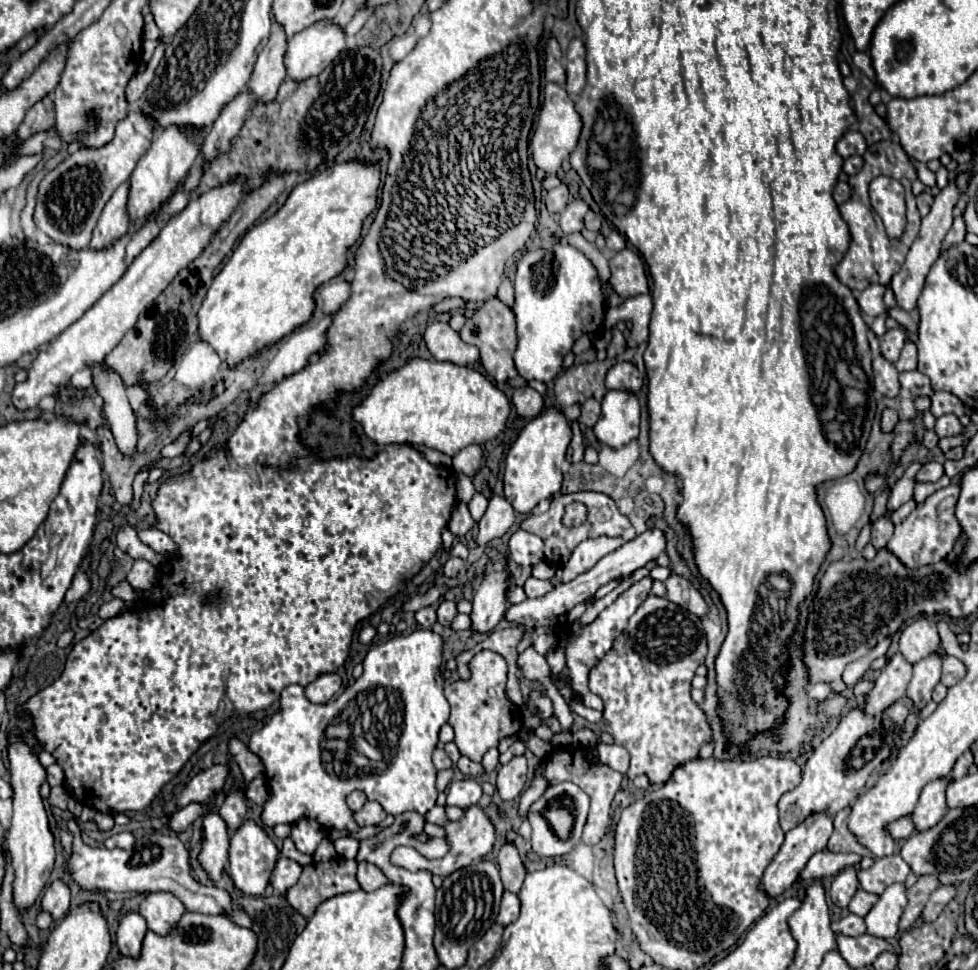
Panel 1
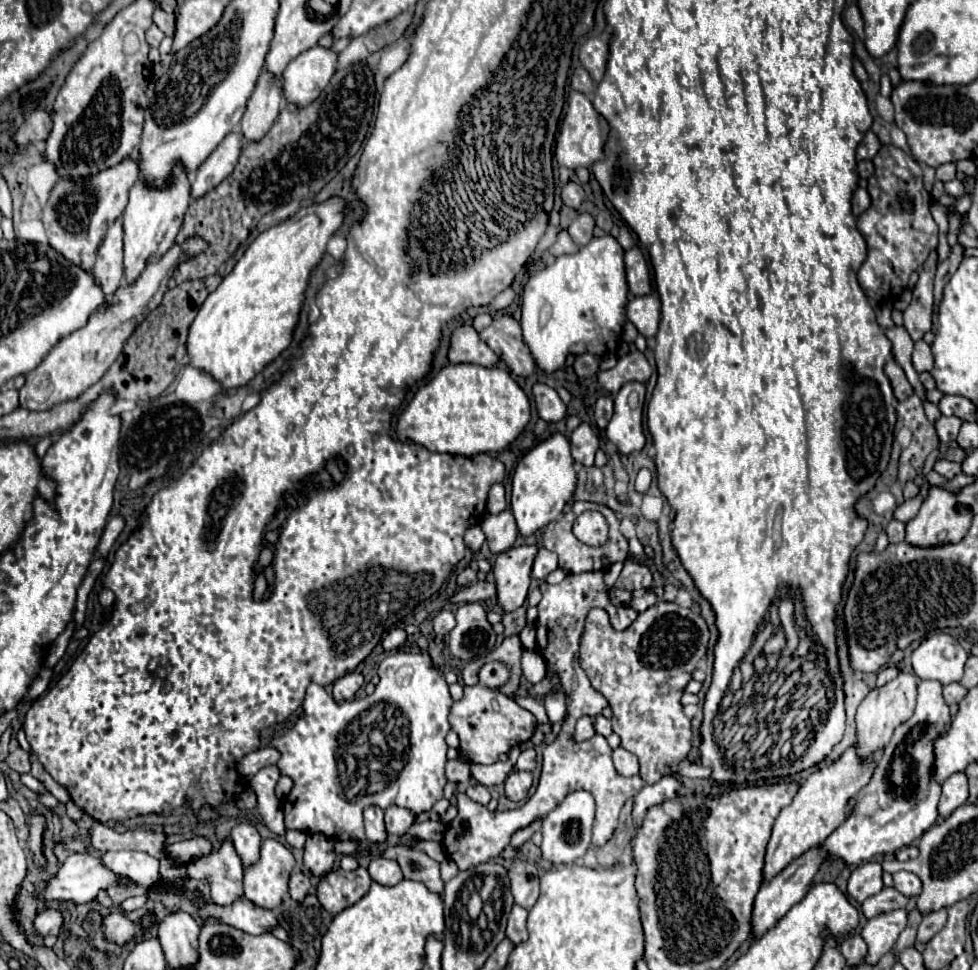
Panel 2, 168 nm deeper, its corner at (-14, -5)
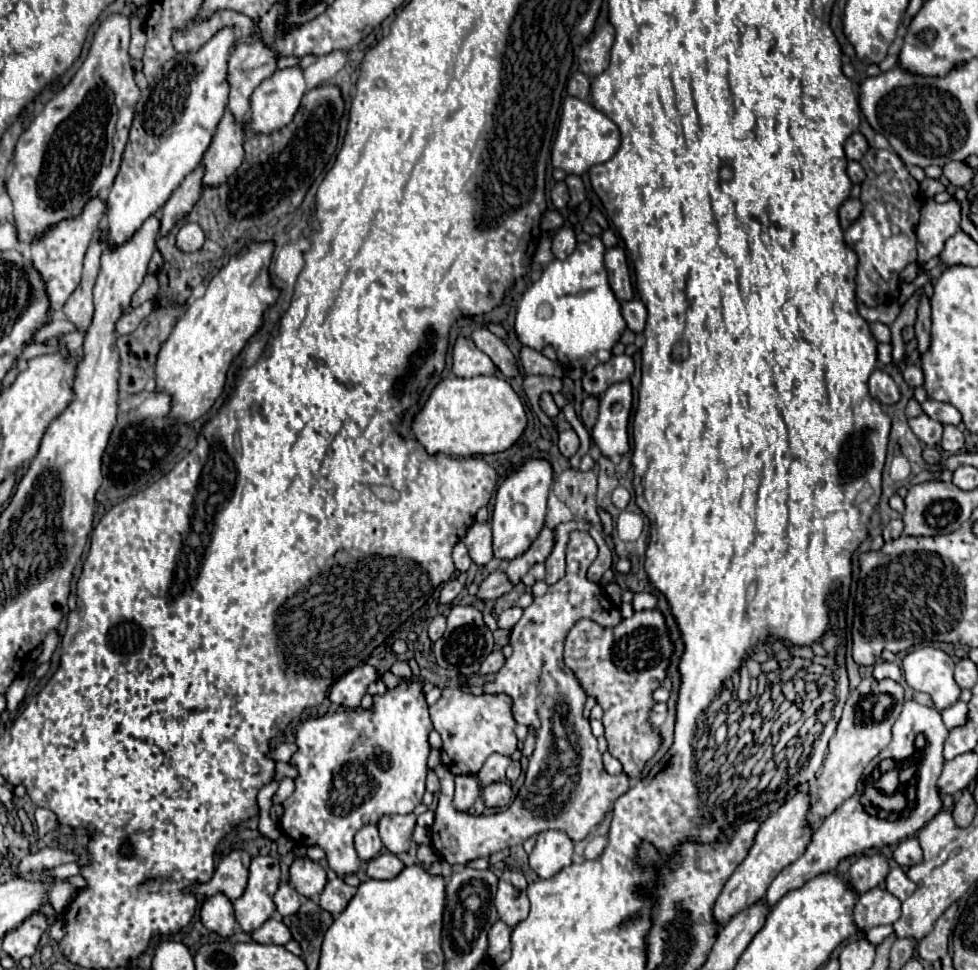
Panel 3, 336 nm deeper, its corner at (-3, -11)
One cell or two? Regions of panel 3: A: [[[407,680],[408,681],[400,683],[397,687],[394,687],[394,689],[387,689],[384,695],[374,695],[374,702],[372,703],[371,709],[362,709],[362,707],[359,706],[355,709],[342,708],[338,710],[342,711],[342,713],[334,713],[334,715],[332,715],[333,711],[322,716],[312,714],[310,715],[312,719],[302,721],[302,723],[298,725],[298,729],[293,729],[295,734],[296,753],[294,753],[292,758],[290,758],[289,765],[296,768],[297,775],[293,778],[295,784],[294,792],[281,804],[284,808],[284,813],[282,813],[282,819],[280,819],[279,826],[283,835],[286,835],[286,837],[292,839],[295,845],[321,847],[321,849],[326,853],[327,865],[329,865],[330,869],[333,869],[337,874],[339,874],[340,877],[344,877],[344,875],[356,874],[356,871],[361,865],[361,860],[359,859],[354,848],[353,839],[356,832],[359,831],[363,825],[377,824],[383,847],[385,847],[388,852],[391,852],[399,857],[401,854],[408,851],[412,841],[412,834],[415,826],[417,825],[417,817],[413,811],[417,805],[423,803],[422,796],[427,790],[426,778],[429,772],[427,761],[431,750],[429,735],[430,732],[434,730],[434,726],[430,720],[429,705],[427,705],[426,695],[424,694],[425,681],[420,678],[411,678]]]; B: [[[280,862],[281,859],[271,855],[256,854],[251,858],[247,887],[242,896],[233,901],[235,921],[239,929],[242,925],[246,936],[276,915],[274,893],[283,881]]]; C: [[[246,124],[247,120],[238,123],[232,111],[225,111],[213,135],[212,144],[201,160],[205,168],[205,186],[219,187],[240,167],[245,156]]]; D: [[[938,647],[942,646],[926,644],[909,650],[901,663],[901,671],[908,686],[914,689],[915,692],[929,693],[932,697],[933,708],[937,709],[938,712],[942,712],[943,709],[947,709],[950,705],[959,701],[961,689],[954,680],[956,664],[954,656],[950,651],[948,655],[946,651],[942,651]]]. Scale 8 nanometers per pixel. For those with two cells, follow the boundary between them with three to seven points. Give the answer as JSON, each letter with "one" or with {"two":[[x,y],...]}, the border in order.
{"A":{"two":[[412,813],[384,814],[377,823]]},"B":"one","C":"one","D":"one"}

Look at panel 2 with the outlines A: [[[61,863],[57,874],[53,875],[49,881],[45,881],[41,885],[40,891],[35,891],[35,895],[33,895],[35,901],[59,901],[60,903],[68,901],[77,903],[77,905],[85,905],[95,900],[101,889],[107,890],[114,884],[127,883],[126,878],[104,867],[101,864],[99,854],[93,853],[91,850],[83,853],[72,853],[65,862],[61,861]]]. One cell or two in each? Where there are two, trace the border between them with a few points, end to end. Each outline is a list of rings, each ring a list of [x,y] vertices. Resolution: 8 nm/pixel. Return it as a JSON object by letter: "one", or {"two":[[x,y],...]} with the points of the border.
{"A":"one"}

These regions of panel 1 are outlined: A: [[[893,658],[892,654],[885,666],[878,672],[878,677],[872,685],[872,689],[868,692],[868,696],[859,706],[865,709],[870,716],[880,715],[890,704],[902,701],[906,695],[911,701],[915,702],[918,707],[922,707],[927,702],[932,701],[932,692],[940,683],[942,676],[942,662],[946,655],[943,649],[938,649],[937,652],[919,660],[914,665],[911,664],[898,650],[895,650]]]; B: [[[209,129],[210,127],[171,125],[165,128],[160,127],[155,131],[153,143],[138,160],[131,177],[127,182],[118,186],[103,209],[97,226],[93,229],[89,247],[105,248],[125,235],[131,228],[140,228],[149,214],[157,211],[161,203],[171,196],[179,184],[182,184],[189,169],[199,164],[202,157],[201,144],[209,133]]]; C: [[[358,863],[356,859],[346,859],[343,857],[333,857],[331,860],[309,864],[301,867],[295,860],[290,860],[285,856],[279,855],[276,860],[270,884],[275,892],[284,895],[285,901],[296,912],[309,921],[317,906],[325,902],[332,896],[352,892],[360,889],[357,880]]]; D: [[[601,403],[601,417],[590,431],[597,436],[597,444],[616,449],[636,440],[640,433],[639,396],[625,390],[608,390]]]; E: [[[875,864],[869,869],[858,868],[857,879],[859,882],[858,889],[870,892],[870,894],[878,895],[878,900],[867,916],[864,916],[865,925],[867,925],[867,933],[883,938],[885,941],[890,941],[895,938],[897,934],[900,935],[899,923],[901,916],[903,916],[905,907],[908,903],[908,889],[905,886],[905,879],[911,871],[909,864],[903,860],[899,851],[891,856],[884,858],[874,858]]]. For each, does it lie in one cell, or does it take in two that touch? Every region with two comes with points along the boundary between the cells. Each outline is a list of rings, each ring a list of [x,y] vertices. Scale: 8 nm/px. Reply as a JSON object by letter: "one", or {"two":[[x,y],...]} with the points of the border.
{"A":{"two":[[913,665],[912,676],[906,686],[906,694]]},"B":{"two":[[128,181],[127,209],[131,227]]},"C":{"two":[[302,867],[298,879],[284,895]]},"D":"one","E":{"two":[[903,883],[899,881],[893,882],[879,895]]}}

